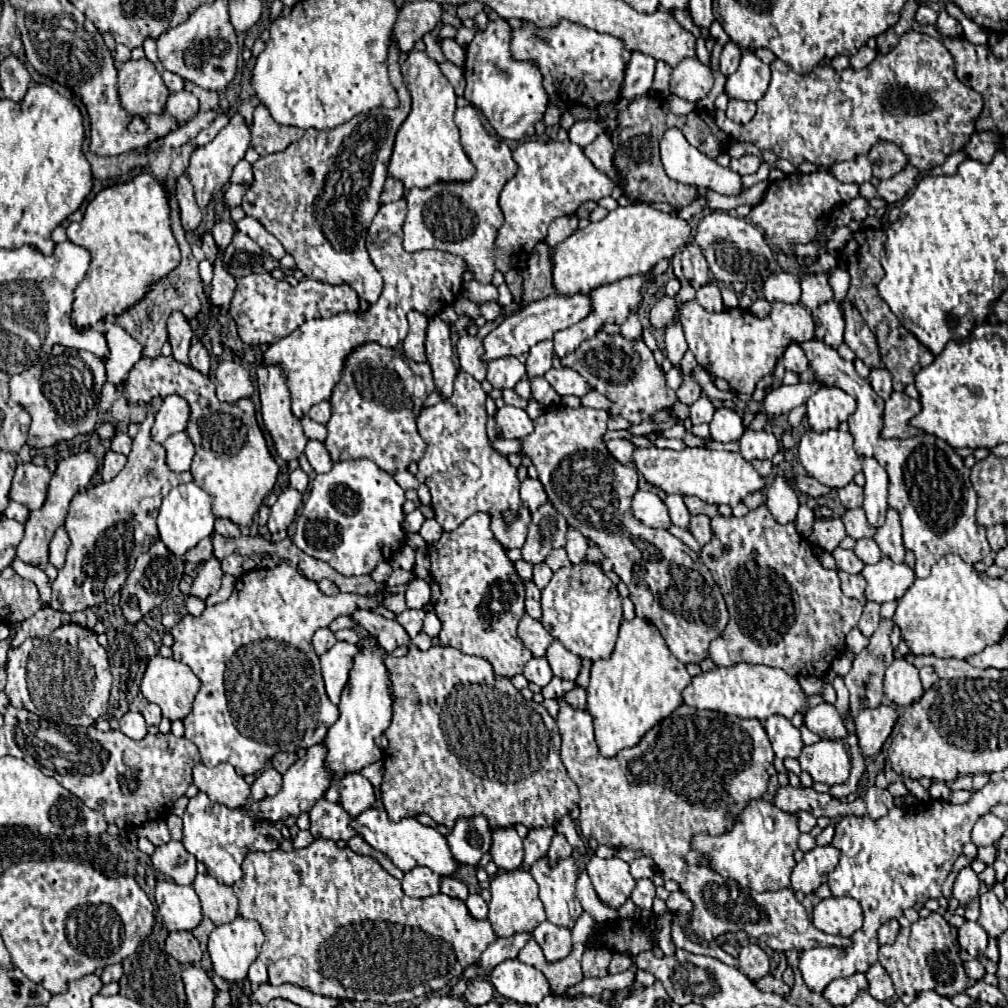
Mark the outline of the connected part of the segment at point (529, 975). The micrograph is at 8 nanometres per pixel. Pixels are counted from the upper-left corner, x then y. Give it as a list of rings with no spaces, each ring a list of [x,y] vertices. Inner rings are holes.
[[[505,960],[489,976],[495,990],[519,1004],[539,1004],[551,994],[551,984],[543,972],[519,960]]]

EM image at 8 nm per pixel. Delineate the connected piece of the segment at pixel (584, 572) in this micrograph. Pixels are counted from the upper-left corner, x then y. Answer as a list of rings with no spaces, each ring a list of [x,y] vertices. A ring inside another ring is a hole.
[[[583,562],[571,568],[561,568],[553,574],[547,588],[541,592],[543,626],[553,638],[557,638],[569,652],[595,660],[611,656],[617,640],[617,630],[623,620],[621,596],[617,586],[603,574],[593,562]]]

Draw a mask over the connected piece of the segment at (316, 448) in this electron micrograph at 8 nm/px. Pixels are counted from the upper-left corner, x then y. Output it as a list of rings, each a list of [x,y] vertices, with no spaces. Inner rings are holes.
[[[311,440],[305,448],[305,456],[307,456],[307,460],[309,460],[309,464],[313,466],[315,472],[329,472],[331,466],[333,466],[329,452],[325,450],[325,446],[321,442]]]

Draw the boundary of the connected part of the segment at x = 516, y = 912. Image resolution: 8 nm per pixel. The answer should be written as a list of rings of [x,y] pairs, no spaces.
[[[523,870],[499,872],[491,880],[489,890],[493,896],[489,902],[489,922],[497,938],[509,938],[521,932],[533,932],[541,922],[545,922],[545,910],[537,894],[537,882],[529,872],[523,872]]]

